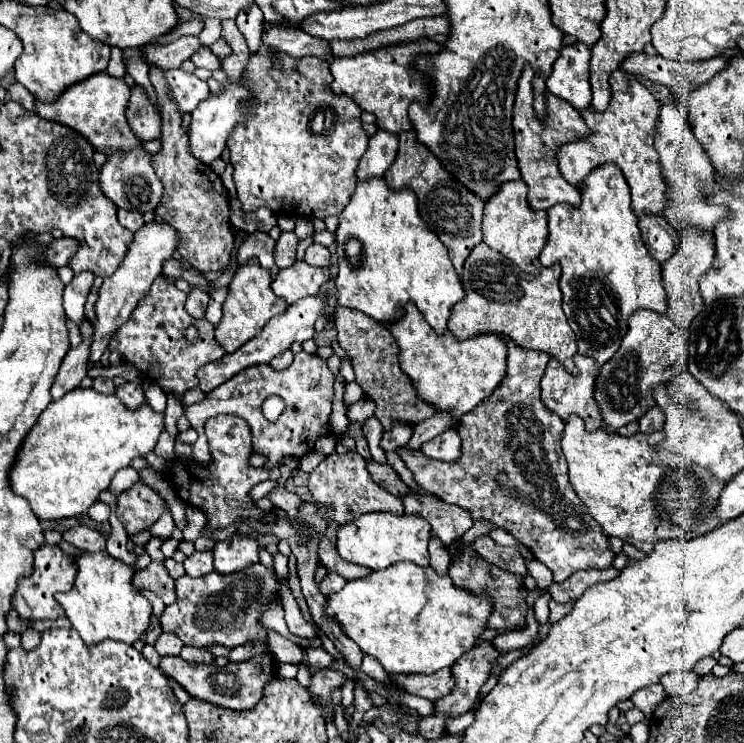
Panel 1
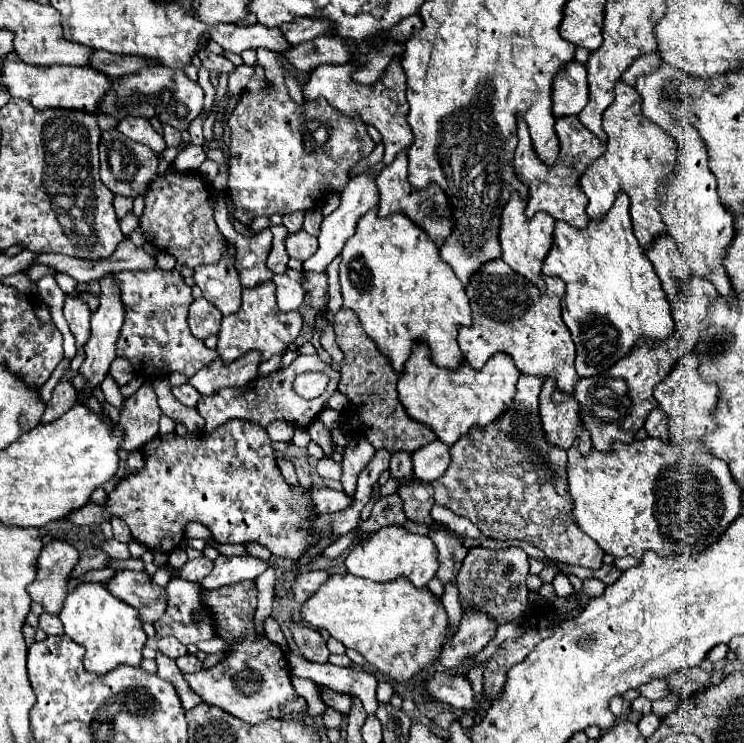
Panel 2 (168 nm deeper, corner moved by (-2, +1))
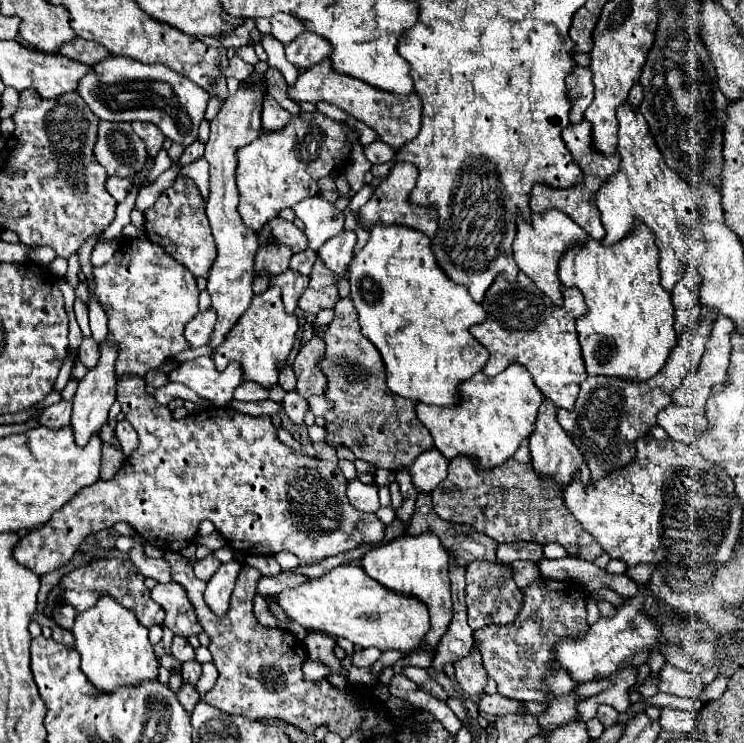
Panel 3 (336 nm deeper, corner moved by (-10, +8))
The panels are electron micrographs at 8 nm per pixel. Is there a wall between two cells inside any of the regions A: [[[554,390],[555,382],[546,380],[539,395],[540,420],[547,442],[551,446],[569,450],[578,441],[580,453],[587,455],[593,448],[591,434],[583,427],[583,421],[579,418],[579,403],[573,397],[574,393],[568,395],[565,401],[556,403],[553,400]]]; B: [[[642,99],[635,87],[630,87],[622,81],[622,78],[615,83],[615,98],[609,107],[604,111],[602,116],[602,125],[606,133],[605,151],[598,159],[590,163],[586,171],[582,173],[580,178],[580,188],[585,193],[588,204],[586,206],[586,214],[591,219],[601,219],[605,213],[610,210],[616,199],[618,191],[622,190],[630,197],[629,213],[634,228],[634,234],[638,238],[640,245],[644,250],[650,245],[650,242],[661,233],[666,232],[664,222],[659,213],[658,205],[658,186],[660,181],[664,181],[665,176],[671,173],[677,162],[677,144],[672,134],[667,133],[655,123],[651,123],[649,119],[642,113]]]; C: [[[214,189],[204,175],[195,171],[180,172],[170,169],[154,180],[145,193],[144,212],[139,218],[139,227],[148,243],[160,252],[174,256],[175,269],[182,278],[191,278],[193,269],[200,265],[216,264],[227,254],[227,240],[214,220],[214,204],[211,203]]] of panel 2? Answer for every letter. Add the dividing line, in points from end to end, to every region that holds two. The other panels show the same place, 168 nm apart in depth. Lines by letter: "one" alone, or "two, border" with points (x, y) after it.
A: one
B: one
C: one

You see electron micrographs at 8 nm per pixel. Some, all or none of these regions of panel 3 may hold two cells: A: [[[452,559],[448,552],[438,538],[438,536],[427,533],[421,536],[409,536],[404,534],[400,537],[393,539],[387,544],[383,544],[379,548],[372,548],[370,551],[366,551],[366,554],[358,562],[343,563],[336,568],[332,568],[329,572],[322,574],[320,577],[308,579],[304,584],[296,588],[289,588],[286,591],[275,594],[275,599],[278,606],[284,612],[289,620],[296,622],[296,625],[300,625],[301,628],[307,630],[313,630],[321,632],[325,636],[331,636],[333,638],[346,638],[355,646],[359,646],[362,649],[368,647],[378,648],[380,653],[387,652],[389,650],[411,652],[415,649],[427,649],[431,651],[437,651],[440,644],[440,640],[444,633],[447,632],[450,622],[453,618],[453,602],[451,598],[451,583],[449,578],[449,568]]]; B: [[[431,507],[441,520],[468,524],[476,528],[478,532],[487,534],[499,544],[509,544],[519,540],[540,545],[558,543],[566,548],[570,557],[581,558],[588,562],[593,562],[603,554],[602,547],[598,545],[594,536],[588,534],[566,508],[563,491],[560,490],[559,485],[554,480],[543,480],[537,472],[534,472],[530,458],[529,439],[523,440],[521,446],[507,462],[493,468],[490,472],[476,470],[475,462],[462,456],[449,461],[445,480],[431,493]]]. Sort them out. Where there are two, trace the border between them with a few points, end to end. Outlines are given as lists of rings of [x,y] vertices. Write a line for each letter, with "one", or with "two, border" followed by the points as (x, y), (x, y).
A: two, border (359, 563), (369, 575), (392, 591), (412, 596), (425, 605), (429, 628), (417, 648)
B: one

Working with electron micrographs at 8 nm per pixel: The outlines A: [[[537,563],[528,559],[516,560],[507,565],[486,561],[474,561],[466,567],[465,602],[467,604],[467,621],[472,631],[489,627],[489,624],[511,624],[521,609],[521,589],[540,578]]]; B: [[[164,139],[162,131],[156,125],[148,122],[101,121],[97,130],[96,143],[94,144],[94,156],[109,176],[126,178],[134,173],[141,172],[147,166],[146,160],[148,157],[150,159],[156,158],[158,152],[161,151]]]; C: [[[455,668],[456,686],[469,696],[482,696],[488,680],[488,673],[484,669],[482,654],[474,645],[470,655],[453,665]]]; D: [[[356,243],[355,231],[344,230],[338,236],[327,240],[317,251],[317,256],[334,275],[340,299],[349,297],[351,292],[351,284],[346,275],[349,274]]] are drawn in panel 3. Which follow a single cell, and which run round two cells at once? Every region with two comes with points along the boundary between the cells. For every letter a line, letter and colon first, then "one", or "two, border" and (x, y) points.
A: two, border (507, 566), (511, 570), (513, 581), (520, 589)
B: two, border (131, 123), (131, 128), (145, 146), (147, 157)
C: one
D: one

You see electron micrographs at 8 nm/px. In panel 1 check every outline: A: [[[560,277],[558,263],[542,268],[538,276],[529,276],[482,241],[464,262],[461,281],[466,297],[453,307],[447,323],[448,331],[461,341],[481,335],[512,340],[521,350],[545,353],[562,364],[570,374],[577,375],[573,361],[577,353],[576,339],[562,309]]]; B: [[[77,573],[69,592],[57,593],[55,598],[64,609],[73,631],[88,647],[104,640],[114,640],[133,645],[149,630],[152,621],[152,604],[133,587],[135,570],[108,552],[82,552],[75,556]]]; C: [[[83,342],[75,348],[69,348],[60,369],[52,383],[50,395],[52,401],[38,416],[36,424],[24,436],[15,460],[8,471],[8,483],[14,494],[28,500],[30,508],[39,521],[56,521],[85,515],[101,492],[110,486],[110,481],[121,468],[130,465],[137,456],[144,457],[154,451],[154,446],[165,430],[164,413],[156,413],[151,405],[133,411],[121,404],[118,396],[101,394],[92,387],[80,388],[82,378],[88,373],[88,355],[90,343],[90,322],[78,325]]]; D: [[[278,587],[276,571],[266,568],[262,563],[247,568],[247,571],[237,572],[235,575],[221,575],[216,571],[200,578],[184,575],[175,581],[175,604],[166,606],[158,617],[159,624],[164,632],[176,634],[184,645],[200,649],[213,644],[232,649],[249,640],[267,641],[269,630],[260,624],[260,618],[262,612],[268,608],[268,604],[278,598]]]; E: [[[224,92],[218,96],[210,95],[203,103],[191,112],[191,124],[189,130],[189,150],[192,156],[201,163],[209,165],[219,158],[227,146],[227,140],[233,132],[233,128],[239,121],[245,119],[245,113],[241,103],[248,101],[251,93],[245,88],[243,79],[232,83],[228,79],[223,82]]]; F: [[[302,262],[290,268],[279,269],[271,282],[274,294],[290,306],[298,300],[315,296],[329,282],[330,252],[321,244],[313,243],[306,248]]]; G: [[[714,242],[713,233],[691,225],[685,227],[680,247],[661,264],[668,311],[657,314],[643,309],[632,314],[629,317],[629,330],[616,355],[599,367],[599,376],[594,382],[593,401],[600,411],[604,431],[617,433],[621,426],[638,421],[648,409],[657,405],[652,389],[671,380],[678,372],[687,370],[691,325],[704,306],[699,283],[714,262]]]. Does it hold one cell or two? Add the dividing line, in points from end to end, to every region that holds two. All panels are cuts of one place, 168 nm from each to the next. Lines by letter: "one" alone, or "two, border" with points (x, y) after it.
A: one
B: one
C: two, border (79, 387), (73, 388), (62, 397), (52, 401)
D: one
E: one
F: two, border (304, 260), (311, 265), (328, 267)
G: one

